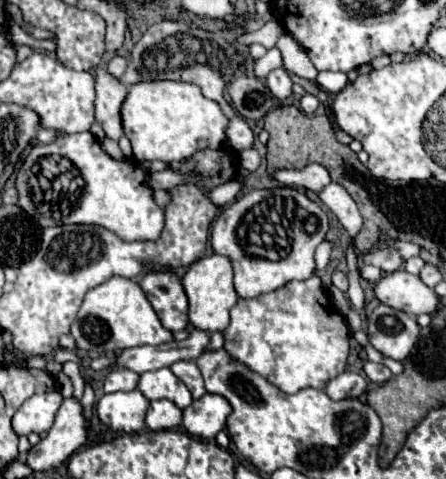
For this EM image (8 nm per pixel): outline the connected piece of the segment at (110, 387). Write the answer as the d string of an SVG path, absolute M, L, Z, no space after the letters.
M116 367L112 369L106 379L104 379L104 391L106 393L114 393L114 391L132 391L136 389L138 383L138 373L124 369L124 367Z

